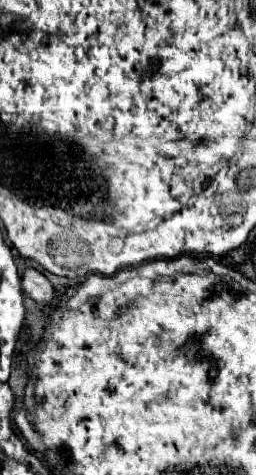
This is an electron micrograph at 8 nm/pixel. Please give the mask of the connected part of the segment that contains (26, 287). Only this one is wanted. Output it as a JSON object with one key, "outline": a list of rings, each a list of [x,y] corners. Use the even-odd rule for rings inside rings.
{"outline":[[[28,267],[22,275],[22,291],[38,303],[50,303],[54,299],[52,283],[34,267]]]}

